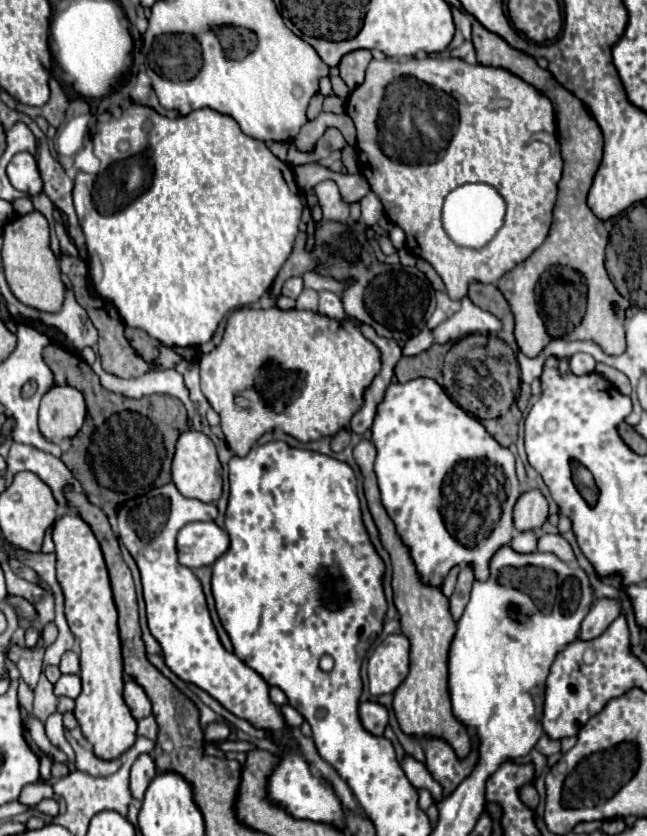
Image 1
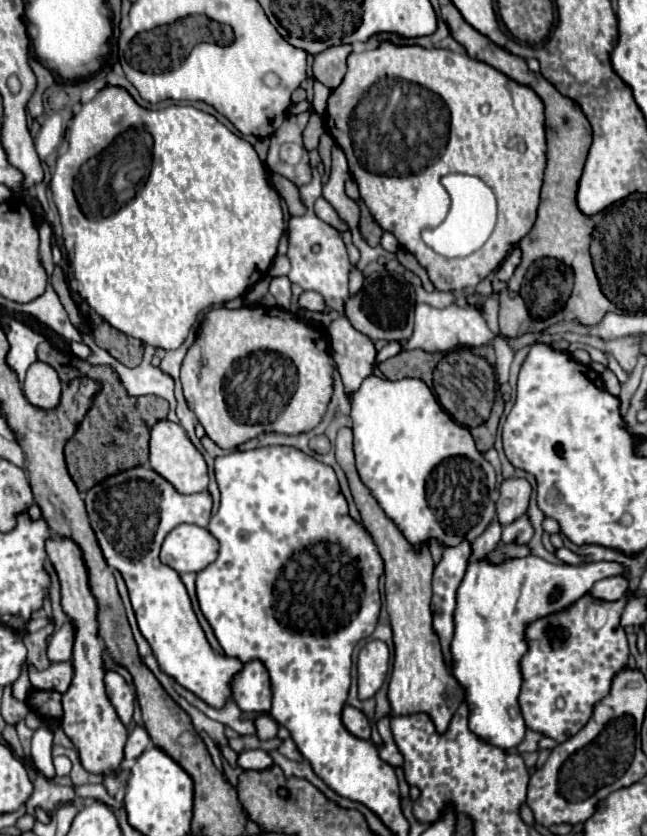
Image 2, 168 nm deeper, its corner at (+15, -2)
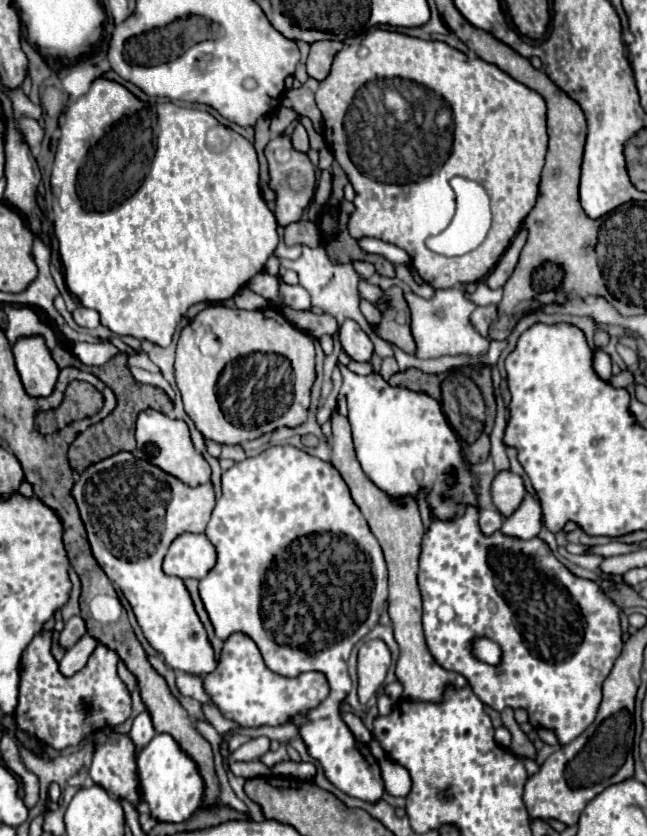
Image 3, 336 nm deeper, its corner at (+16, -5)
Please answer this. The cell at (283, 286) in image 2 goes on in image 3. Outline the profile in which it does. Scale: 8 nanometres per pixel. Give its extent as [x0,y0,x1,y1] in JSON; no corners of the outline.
[248,272,282,304]

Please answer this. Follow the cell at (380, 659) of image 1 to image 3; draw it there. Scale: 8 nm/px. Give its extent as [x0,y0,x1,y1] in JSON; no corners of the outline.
[358,640,390,704]

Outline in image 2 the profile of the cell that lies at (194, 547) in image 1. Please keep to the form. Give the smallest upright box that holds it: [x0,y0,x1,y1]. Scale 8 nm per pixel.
[161,525,217,573]

